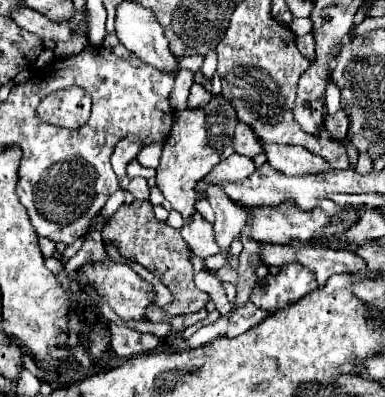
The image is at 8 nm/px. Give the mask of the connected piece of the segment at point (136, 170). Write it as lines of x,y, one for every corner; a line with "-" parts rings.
132,160
132,162
128,164
128,176
130,176
130,178
134,178
134,176
142,176
142,178
150,180
150,178
154,176
154,172
150,172
150,168
144,168
144,166
140,166
136,160

